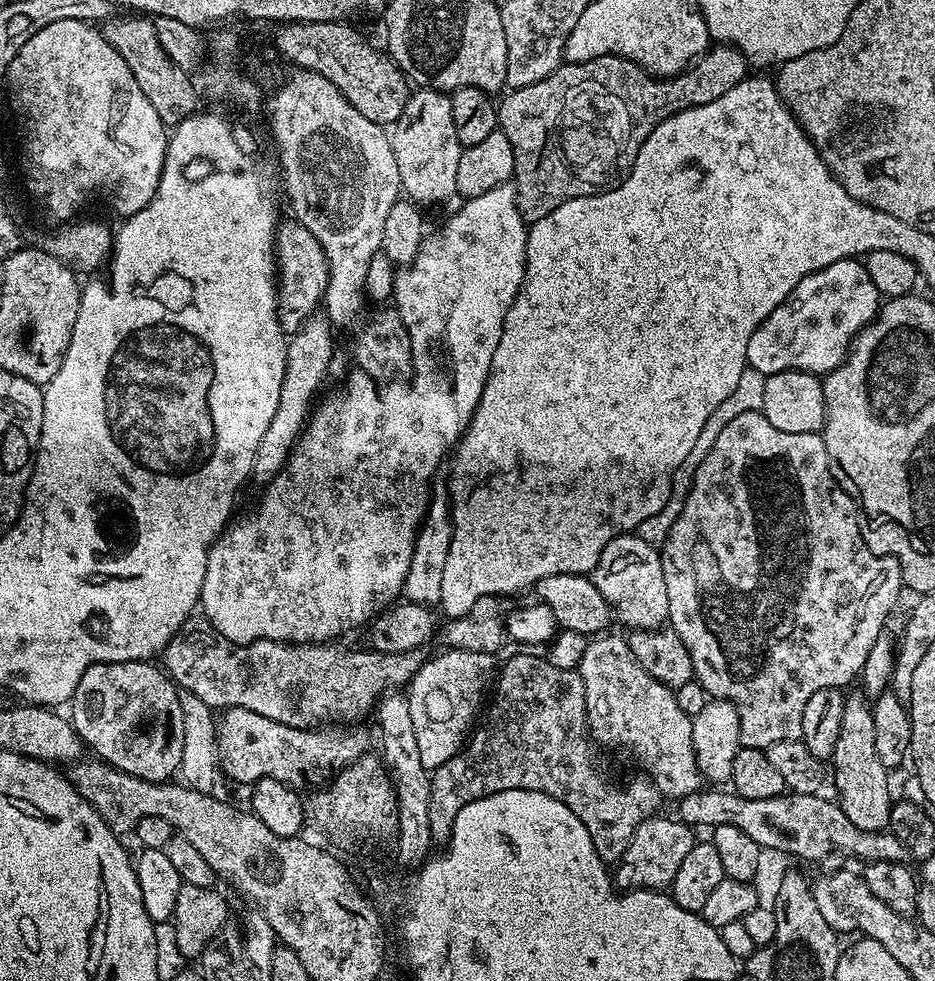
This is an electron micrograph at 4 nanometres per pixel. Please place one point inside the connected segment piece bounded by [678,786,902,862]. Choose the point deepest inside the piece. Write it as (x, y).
(810, 827)

